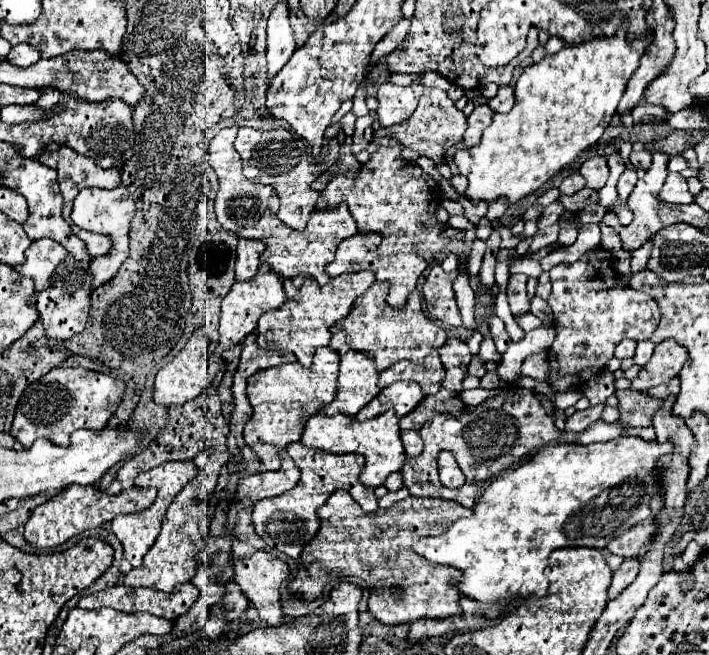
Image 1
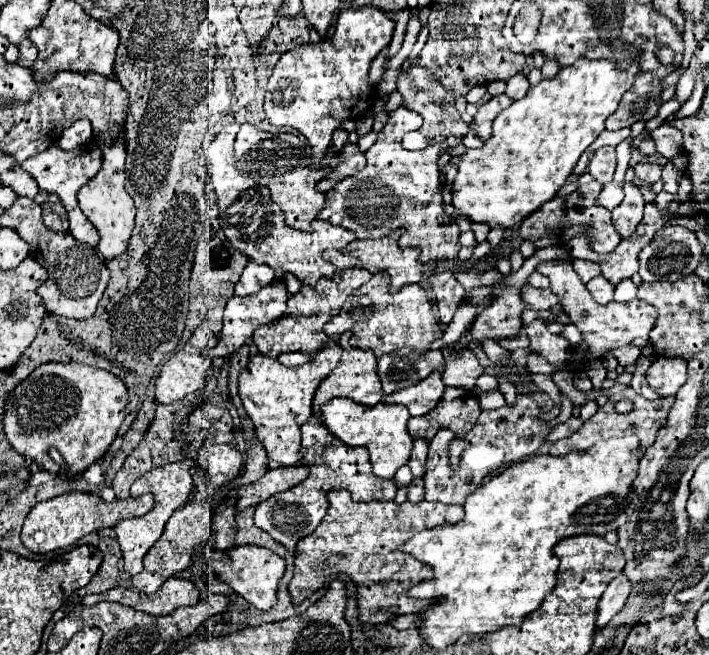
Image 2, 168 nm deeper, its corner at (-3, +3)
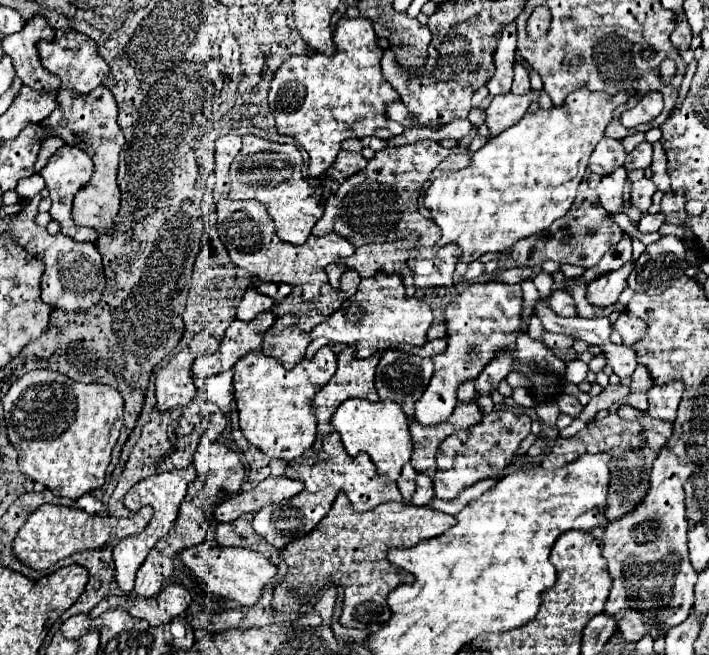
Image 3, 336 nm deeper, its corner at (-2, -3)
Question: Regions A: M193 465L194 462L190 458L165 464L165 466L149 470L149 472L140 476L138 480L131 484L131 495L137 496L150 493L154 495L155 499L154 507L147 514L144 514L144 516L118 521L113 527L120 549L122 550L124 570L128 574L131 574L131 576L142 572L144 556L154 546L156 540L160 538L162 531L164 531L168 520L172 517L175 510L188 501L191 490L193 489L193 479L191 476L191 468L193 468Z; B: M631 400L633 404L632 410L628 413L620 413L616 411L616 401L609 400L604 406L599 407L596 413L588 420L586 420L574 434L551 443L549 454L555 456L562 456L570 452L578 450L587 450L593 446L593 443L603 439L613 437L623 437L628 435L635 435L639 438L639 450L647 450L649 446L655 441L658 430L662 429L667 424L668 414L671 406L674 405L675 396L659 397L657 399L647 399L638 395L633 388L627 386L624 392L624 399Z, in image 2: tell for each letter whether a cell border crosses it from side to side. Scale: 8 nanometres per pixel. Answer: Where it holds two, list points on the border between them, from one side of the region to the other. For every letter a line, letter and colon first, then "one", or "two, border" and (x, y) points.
A: one
B: one

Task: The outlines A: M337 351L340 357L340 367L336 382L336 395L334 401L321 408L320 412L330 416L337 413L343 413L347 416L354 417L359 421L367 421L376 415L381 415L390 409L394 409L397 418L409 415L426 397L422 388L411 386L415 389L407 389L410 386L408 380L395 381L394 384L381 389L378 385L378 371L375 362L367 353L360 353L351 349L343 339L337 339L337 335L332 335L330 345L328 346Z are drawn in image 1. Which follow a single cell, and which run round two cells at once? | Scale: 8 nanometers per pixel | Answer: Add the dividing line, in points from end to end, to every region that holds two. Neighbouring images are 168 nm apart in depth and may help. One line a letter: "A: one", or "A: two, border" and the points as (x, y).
A: two, border (381, 389), (368, 403), (354, 415)

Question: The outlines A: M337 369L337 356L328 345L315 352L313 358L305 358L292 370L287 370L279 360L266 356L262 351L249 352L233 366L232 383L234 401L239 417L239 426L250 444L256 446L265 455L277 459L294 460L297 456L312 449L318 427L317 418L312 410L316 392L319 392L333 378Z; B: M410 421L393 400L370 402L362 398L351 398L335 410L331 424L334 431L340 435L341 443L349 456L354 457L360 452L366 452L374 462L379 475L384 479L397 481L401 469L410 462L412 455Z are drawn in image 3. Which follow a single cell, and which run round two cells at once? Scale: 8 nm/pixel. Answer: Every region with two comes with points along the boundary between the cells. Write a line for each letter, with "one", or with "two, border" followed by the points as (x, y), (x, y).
A: one
B: one

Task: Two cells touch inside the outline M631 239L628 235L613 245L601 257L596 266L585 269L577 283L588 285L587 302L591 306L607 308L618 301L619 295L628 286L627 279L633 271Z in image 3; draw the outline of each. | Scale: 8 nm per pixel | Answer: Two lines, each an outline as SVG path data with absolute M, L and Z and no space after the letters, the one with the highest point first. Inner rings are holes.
M625 234L624 238L618 244L613 245L607 250L596 266L585 269L583 275L578 277L577 283L580 283L580 285L588 285L594 278L618 270L624 264L630 263L632 257L631 244L631 239Z
M634 263L624 264L613 272L602 274L590 281L586 291L587 302L591 306L607 308L618 301L619 295L628 286L627 279L633 271Z

